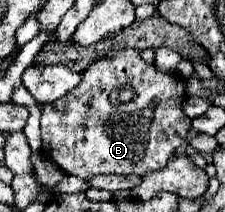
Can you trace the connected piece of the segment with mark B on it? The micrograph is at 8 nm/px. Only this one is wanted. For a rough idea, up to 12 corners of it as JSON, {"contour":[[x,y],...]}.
{"contour":[[109,51],[41,109],[67,175],[163,169],[185,79]]}

